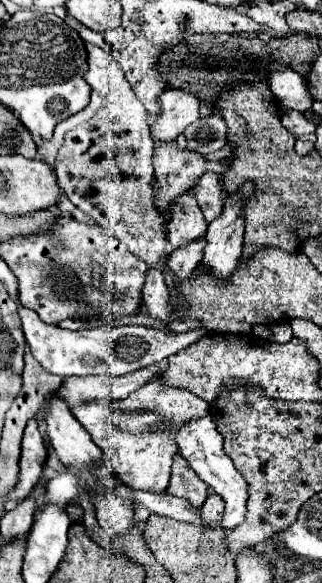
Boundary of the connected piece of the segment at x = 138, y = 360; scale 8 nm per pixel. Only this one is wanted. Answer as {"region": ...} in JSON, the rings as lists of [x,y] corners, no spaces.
{"region":[[[18,307],[18,315],[24,327],[24,339],[32,349],[32,355],[38,359],[38,363],[48,369],[50,373],[56,373],[60,377],[70,375],[112,375],[120,377],[130,371],[138,371],[146,365],[160,363],[166,357],[186,349],[200,337],[204,337],[208,331],[198,329],[198,333],[164,333],[158,329],[150,329],[144,325],[124,325],[116,327],[114,333],[106,327],[100,329],[88,329],[88,331],[68,331],[60,329],[56,325],[44,323],[34,311]]]}

